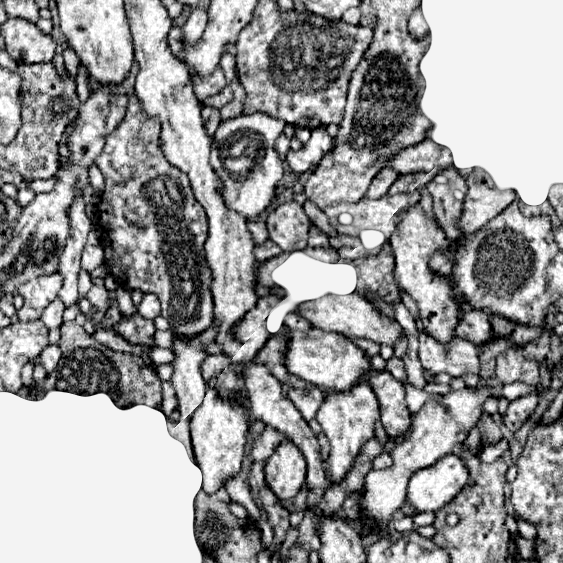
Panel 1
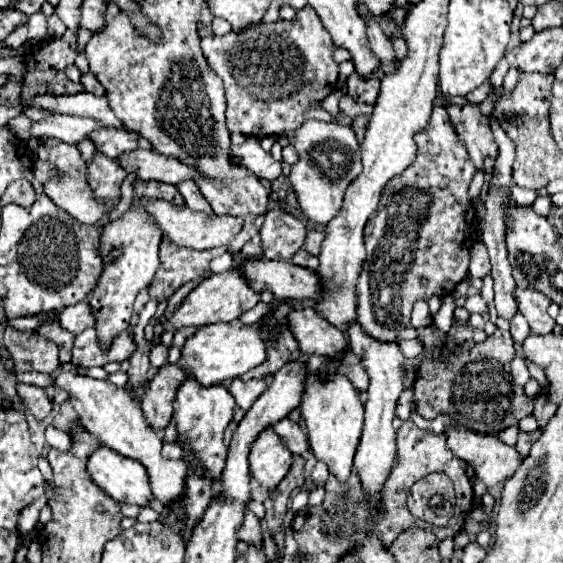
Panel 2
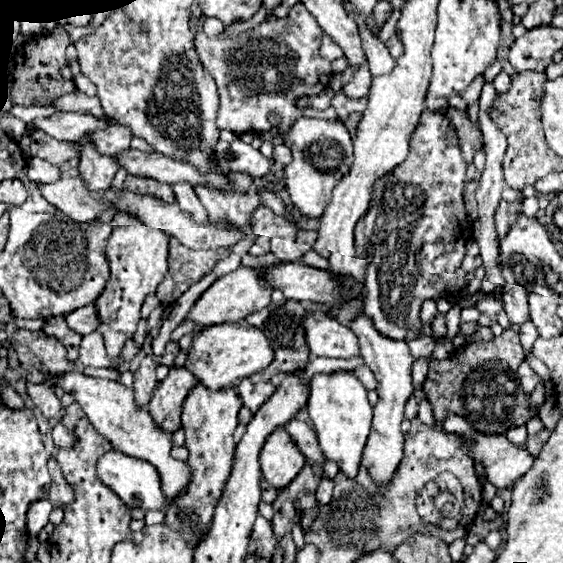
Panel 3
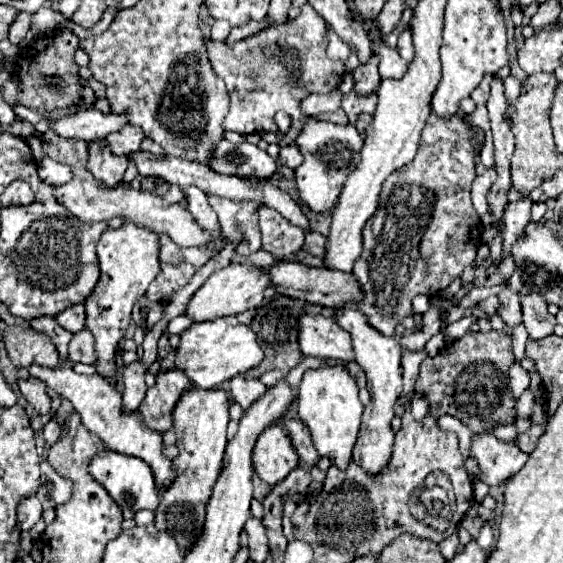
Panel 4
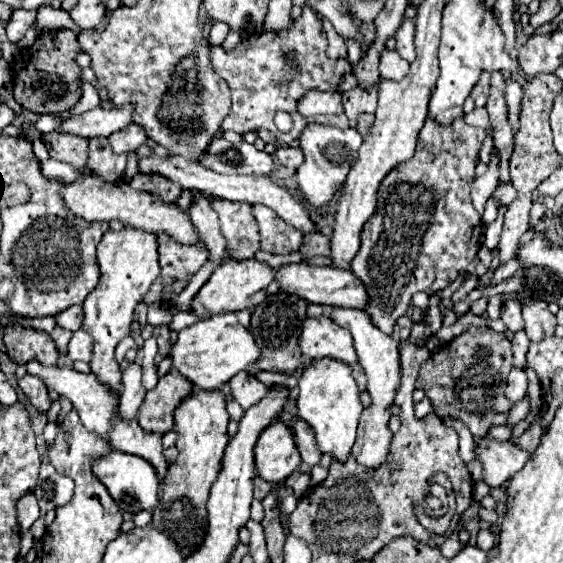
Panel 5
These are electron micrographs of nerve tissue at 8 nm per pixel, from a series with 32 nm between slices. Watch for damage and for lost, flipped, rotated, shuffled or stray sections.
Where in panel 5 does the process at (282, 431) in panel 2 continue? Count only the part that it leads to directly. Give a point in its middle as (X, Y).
(305, 438)

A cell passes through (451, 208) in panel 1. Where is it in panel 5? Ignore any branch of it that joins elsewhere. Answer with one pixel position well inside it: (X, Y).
(102, 160)

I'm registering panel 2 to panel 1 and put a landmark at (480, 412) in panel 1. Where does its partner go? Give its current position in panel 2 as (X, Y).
(73, 403)

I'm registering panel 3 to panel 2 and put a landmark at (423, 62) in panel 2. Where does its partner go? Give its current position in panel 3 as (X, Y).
(414, 60)

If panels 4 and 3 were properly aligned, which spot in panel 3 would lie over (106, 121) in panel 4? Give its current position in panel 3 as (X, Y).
(97, 119)

